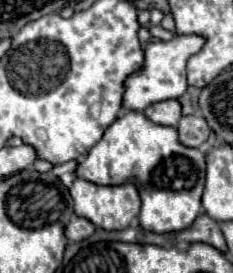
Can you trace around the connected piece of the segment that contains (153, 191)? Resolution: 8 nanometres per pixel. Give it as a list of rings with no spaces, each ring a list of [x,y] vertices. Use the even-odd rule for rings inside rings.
[[[127,111],[107,127],[103,139],[79,161],[75,175],[97,185],[135,183],[141,195],[141,227],[153,233],[169,233],[187,229],[201,211],[205,155],[181,145],[173,127],[157,125],[139,111]]]

